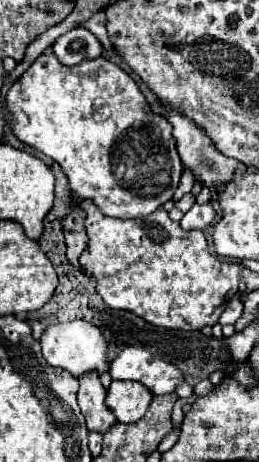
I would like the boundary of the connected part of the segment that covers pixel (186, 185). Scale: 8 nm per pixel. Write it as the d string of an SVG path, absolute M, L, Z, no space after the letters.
M185 170L183 176L181 176L181 184L179 184L179 188L175 190L175 194L173 194L173 200L177 202L183 194L191 192L191 188L193 188L193 174L191 174L189 170Z

